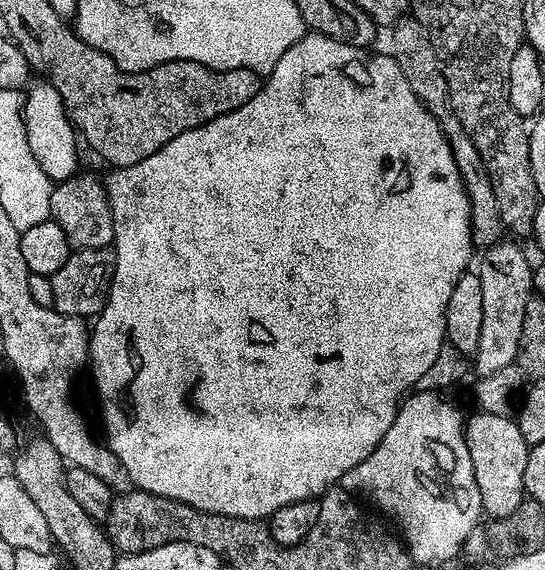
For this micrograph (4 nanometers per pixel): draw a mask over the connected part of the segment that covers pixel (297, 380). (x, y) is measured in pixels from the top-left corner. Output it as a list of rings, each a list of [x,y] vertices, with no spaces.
[[[306,32],[304,37],[287,47],[279,58],[279,63],[262,80],[261,90],[255,99],[247,99],[243,107],[235,111],[227,111],[227,115],[219,115],[205,125],[195,127],[191,131],[183,131],[183,135],[175,135],[171,143],[164,145],[155,155],[147,155],[134,165],[123,165],[112,170],[110,177],[104,178],[105,194],[111,207],[113,216],[113,243],[112,250],[116,254],[113,278],[109,282],[109,291],[106,303],[97,314],[91,325],[89,335],[88,368],[93,368],[93,389],[97,392],[97,405],[101,408],[101,425],[105,428],[103,440],[109,450],[116,455],[117,464],[134,482],[136,488],[166,497],[179,503],[187,503],[204,513],[214,513],[235,519],[261,521],[267,519],[279,507],[287,507],[291,503],[311,501],[320,498],[326,489],[336,486],[351,467],[363,463],[371,451],[387,435],[387,427],[395,423],[399,402],[416,386],[417,380],[431,367],[435,355],[439,355],[445,340],[445,312],[447,299],[451,299],[451,291],[458,279],[470,268],[469,256],[475,252],[473,244],[473,228],[471,227],[471,211],[465,185],[459,175],[459,167],[455,163],[455,155],[445,138],[441,124],[426,110],[415,91],[411,91],[411,83],[403,79],[403,71],[399,71],[397,62],[392,56],[381,53],[369,53],[368,48],[348,45],[342,41],[331,39],[326,33]]]

